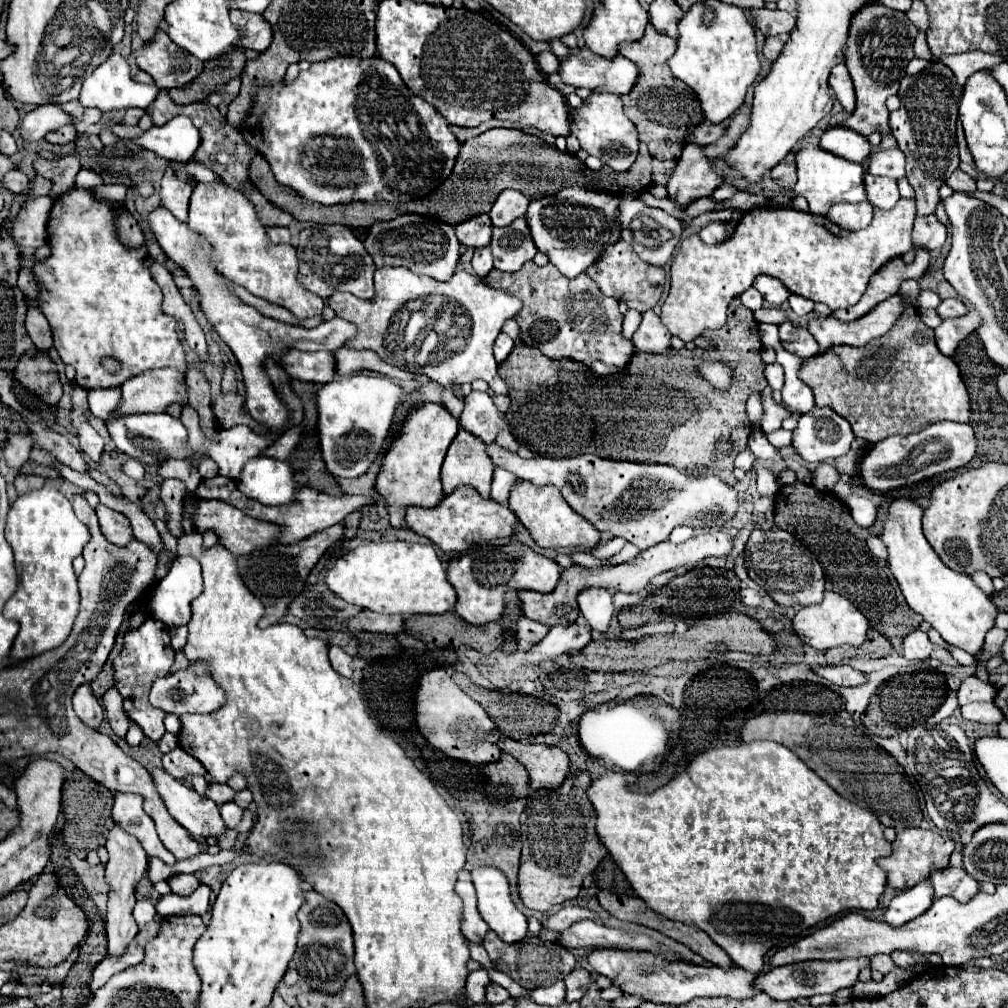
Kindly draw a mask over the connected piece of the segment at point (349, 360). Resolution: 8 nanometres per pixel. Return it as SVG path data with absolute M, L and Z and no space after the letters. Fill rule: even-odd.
M341 347L333 355L337 355L339 375L351 375L351 373L357 373L357 371L377 371L377 373L387 375L391 379L409 381L409 371L403 371L399 367L385 363L381 357L375 355L375 351L357 351L357 349Z

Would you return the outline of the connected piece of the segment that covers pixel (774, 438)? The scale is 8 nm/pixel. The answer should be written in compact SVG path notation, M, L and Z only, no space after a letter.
M779 429L779 431L775 431L775 433L769 433L767 439L769 439L777 449L781 449L781 447L789 447L789 445L791 445L791 431Z

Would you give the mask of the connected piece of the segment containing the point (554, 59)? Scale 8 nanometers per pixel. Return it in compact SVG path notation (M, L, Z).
M543 51L537 55L537 65L549 75L549 73L557 73L559 71L559 57L551 51Z

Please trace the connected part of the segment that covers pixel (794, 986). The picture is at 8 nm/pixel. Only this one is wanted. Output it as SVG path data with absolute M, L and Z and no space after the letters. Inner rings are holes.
M849 957L839 961L801 961L785 967L773 967L769 973L757 979L757 989L769 993L777 1001L813 997L819 993L835 993L843 987L853 987L857 983L859 971L865 967L871 967L871 957Z

